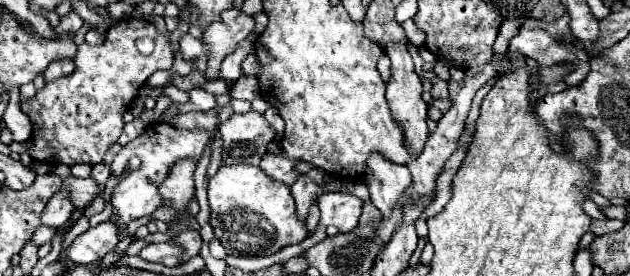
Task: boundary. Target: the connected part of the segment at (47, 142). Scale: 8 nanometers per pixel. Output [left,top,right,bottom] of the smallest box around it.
[20,18,172,166]

